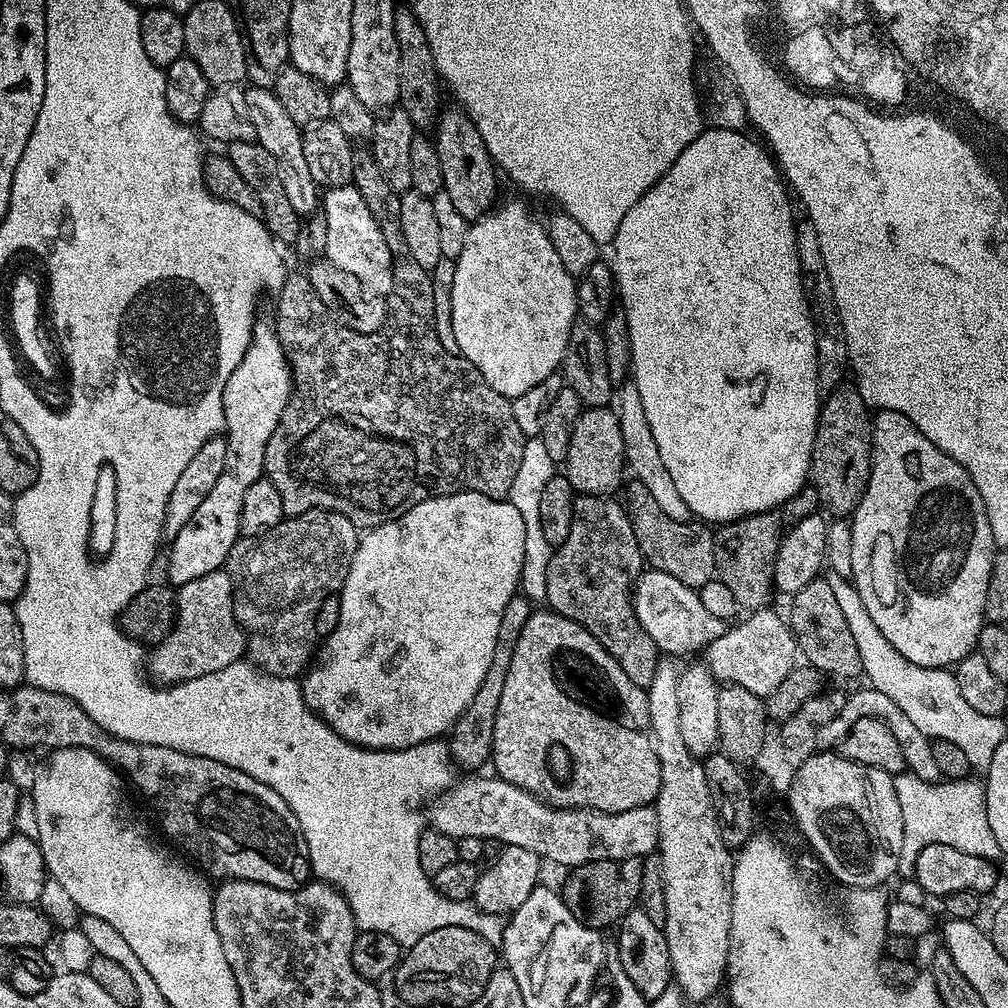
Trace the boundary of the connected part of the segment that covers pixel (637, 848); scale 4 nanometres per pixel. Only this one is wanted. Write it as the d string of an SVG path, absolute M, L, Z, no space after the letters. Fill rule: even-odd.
M492 774L480 776L477 780L464 780L461 784L460 781L453 783L447 792L439 793L427 808L427 823L455 841L462 838L497 839L505 846L534 850L541 861L561 864L564 870L595 860L625 860L635 856L648 858L660 847L655 807L625 812L553 808L526 790Z

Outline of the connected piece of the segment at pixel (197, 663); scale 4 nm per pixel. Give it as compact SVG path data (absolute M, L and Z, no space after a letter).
M227 571L202 574L194 582L179 585L175 624L163 641L150 652L150 676L157 685L181 684L202 674L214 674L237 663L246 652L246 633L236 621L232 583Z

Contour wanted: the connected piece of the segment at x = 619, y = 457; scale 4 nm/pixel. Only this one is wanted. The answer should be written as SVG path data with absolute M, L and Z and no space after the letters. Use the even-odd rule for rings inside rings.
M588 406L581 411L570 438L570 450L562 461L563 475L567 476L573 492L582 496L611 497L621 491L626 480L622 426L618 426L616 412L608 406Z

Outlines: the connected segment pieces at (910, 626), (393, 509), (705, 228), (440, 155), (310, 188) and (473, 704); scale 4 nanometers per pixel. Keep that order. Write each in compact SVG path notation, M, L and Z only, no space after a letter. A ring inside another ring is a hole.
M877 411L872 422L872 473L862 494L862 502L858 502L856 511L850 517L850 527L852 530L850 579L862 598L862 606L866 606L874 626L882 630L886 642L890 642L890 646L894 646L894 650L898 650L902 658L906 658L914 666L923 668L951 669L959 664L962 658L969 656L979 645L980 631L986 623L984 611L992 577L992 563L996 560L998 545L992 533L990 518L986 514L986 506L982 502L982 494L978 494L978 486L974 486L970 474L959 459L939 448L935 440L928 437L928 433L920 431L918 424L910 422L910 418L897 412Z
M400 254L392 261L392 291L386 297L388 313L384 325L378 332L364 336L345 328L336 321L335 316L326 310L322 298L314 294L314 286L310 286L310 278L303 271L285 275L280 291L275 293L276 320L274 327L276 337L288 359L292 371L292 397L286 402L286 410L282 410L282 418L278 418L278 426L274 426L274 434L266 442L266 458L264 459L264 476L274 482L278 494L282 494L282 510L285 517L297 516L315 508L324 508L327 512L337 512L346 518L358 530L376 528L380 524L390 522L406 510L418 506L418 502L426 502L431 496L449 496L455 492L477 492L495 500L507 497L510 485L514 483L514 474L518 474L518 466L522 462L522 450L526 437L514 419L512 401L509 397L498 394L482 378L482 374L465 356L455 351L447 352L436 337L436 288L432 285L429 269L418 266L414 258Z
M705 127L700 136L694 138L694 142L690 142L682 154L678 154L664 177L648 189L645 196L638 198L630 210L626 210L626 218L622 218L616 237L610 241L610 267L618 289L618 304L624 313L632 343L630 376L638 386L638 394L642 394L642 406L646 409L654 442L658 442L662 462L666 462L666 470L670 470L670 478L674 478L674 487L678 494L682 494L682 502L686 502L689 513L716 526L741 520L744 515L753 516L779 509L805 488L810 480L812 447L822 403L816 365L818 325L800 266L796 245L797 221L792 220L793 201L775 159L759 143L756 145L744 134L735 128Z
M445 107L441 111L435 125L436 160L440 163L440 176L444 179L442 190L450 194L450 202L454 202L454 210L462 214L466 221L478 220L491 212L497 203L496 176L498 169L492 163L492 155L482 142L482 134L474 126L474 122L459 107Z
M250 86L245 89L244 97L250 120L255 128L256 140L274 155L278 175L283 180L290 206L301 216L313 215L320 204L320 190L310 175L306 157L303 155L301 125L296 124L290 114L287 114L275 91L271 89Z
M523 594L512 596L510 602L506 602L506 610L502 610L502 626L498 626L498 642L494 646L494 658L490 662L490 670L486 670L486 678L482 678L482 686L478 686L478 694L470 698L470 706L462 710L462 714L446 736L448 753L452 755L452 763L457 769L480 768L491 761L494 718L498 718L498 701L502 698L506 670L510 670L510 658L514 658L514 646L518 642L518 634L522 634L522 626L526 626L528 617L533 611L533 605Z

